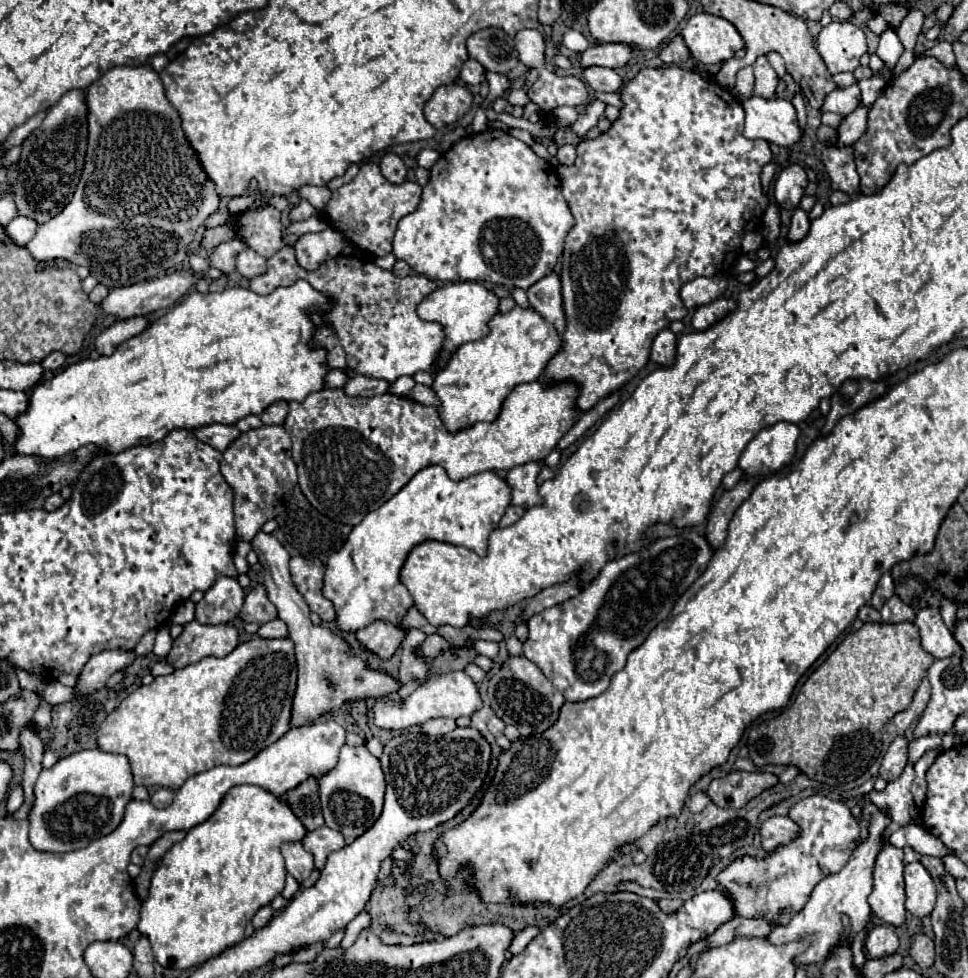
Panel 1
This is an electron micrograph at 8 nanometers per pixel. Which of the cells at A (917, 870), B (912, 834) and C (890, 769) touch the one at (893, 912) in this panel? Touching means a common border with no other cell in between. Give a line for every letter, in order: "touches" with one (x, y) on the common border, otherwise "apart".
A: touches (904, 889)
B: touches (893, 845)
C: apart

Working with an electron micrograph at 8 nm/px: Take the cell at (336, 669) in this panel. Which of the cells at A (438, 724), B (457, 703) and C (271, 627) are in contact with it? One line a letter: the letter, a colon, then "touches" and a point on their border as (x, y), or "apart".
A: apart
B: touches (383, 696)
C: touches (285, 625)

